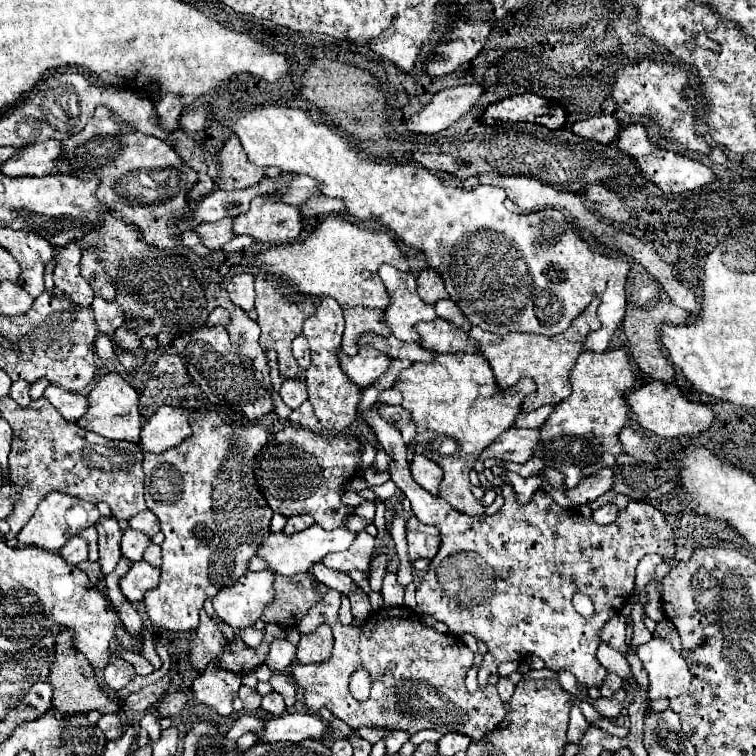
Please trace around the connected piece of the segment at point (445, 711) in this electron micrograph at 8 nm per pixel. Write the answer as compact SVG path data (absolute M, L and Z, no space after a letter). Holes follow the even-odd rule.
M329 590L325 598L315 604L307 612L307 616L297 626L301 634L315 632L321 624L329 624L335 634L335 646L331 658L319 664L293 664L293 676L297 686L305 688L305 706L311 712L327 706L333 716L349 724L353 730L357 728L387 728L387 730L405 730L409 734L417 734L419 730L437 730L437 732L459 732L469 736L473 742L483 738L487 732L495 730L505 718L503 702L497 694L497 688L469 692L465 688L465 674L473 666L473 652L465 646L465 642L455 634L441 634L435 628L427 628L421 624L419 616L411 608L381 608L361 626L343 626L337 620L339 614L339 592ZM365 668L373 678L371 696L365 702L359 702L349 692L349 676L353 670Z

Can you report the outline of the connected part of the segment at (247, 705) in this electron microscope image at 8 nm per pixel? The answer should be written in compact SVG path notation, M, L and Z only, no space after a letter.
M241 686L239 688L239 698L243 700L243 712L255 712L259 710L259 704L261 704L261 694L249 686Z

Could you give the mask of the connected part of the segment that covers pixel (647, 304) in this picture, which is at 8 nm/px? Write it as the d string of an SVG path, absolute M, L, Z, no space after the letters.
M655 280L655 286L627 286L627 314L623 320L623 332L629 340L631 354L643 374L661 382L673 380L675 368L663 354L663 348L659 346L659 328L663 324L685 324L687 320L689 320L689 314L677 304L673 304L671 296L663 292L663 284L659 284L657 280Z

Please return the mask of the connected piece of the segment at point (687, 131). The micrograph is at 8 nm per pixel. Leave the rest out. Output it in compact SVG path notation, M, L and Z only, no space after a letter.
M643 60L627 64L627 68L623 66L615 74L615 82L611 86L611 100L631 116L645 116L645 118L649 116L661 128L661 138L679 142L687 150L691 150L691 140L695 134L695 118L693 108L687 104L687 100L681 100L681 92L689 86L687 82L689 80L685 68L673 66L669 62Z

